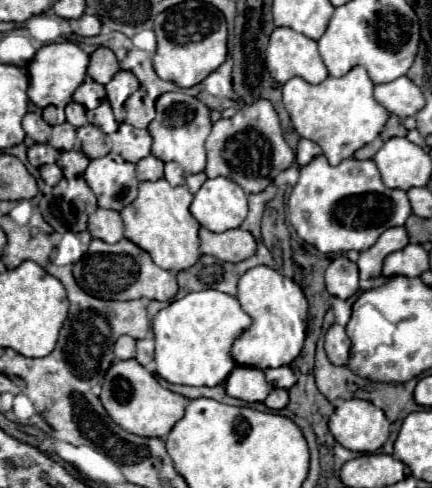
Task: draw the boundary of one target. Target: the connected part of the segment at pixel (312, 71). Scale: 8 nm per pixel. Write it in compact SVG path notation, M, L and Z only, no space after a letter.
M276 28L270 34L266 66L272 78L280 84L294 76L304 78L310 84L320 84L328 78L328 70L318 54L316 42L292 28Z

